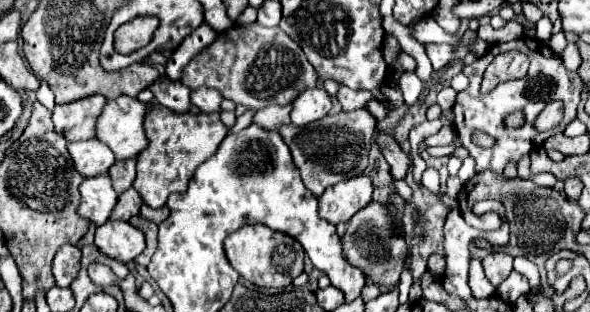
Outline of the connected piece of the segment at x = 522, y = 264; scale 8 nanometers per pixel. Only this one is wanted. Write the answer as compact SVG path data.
M517 256L517 258L515 258L515 270L517 270L519 274L523 274L523 276L529 280L531 286L537 286L537 284L539 284L537 266L535 266L531 260L527 260L525 256Z

